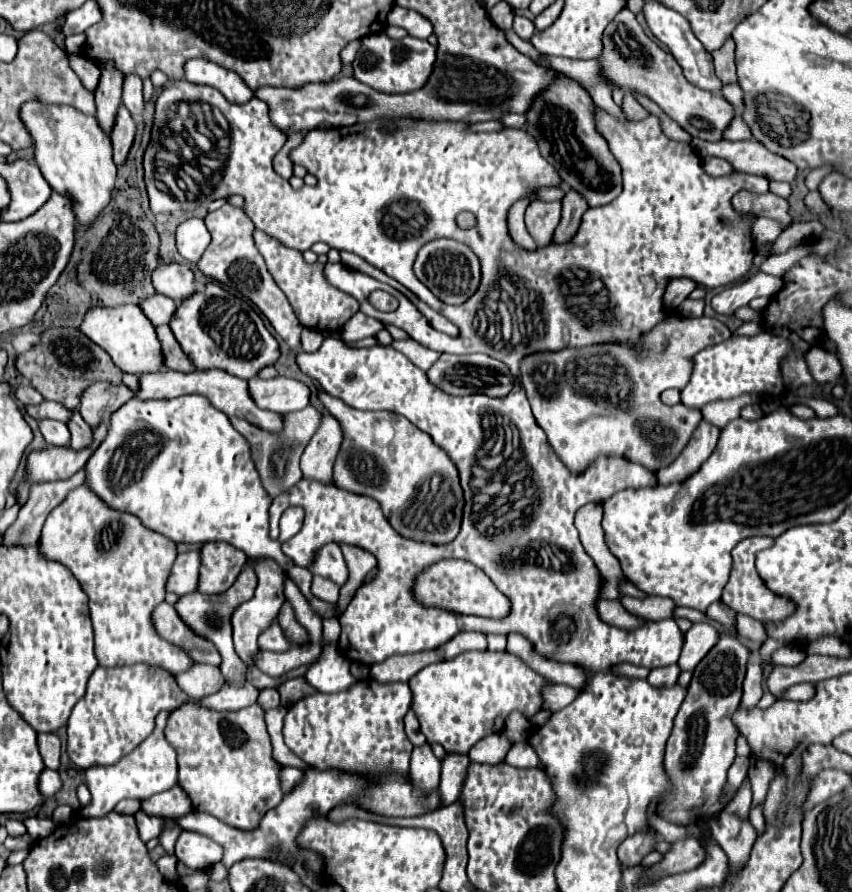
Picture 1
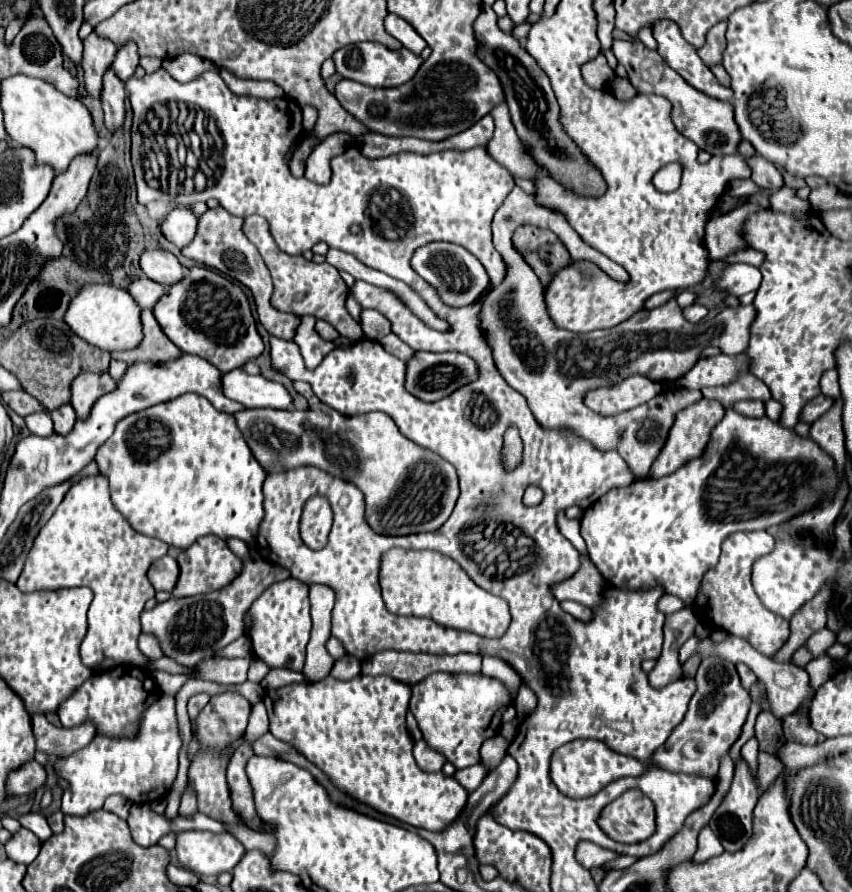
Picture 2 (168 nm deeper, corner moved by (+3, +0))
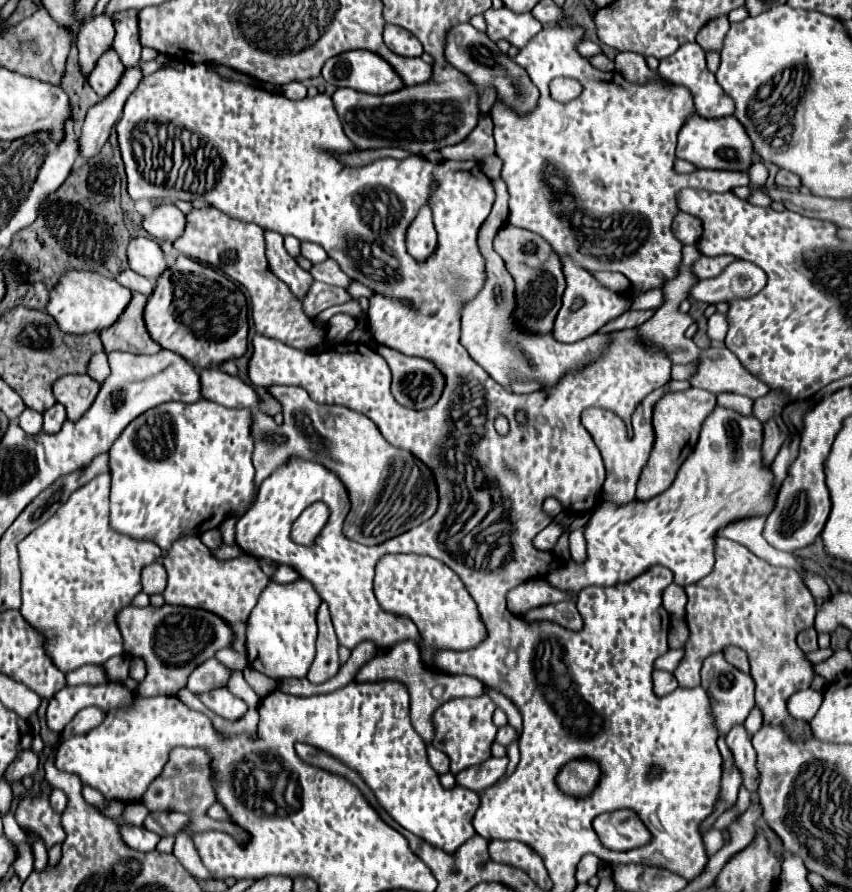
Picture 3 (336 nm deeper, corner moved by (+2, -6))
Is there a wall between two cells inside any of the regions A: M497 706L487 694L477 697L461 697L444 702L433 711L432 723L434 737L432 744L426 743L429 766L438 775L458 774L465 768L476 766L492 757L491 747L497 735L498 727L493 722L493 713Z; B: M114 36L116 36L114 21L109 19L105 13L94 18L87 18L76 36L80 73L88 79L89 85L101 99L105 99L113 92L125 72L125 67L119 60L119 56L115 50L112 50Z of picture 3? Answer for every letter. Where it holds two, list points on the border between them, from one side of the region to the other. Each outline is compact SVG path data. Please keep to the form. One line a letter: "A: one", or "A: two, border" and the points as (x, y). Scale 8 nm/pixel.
A: two, border (431, 745), (434, 745), (448, 758), (450, 770)
B: two, border (111, 49), (109, 48), (98, 58), (95, 66), (88, 74), (88, 78)

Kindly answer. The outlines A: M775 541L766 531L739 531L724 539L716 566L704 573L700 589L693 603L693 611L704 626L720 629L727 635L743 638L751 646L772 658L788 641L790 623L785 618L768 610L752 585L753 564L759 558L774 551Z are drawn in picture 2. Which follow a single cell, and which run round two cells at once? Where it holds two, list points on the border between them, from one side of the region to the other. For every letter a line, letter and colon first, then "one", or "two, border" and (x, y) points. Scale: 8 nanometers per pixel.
A: one

